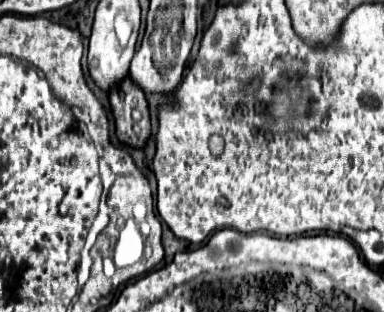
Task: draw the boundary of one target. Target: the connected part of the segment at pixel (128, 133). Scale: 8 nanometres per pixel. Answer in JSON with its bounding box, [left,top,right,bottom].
[110,76,150,148]

